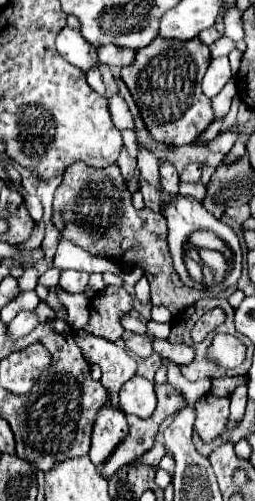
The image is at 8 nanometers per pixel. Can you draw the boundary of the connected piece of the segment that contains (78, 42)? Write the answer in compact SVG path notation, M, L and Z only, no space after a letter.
M64 28L60 32L60 36L56 38L56 50L60 52L60 56L78 66L84 74L88 74L92 68L100 66L100 60L98 60L98 54L96 54L96 48L90 46L78 30L74 28Z

